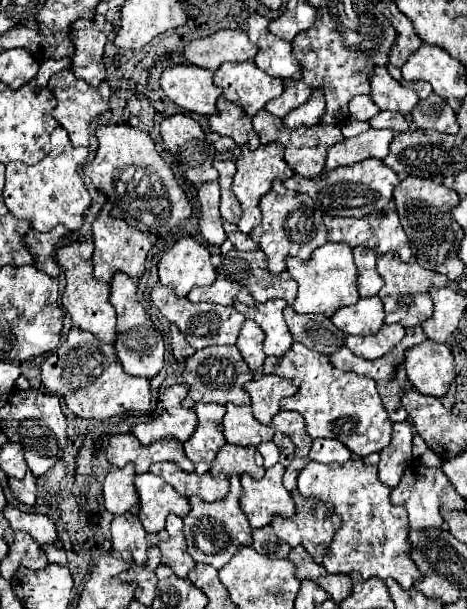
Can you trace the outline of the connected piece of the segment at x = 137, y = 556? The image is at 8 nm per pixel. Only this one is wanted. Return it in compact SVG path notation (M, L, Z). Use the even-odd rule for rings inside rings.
M122 514L114 516L112 520L112 550L114 554L118 552L132 552L132 560L136 566L144 566L146 562L146 550L160 540L158 534L148 534L138 516L134 514Z

